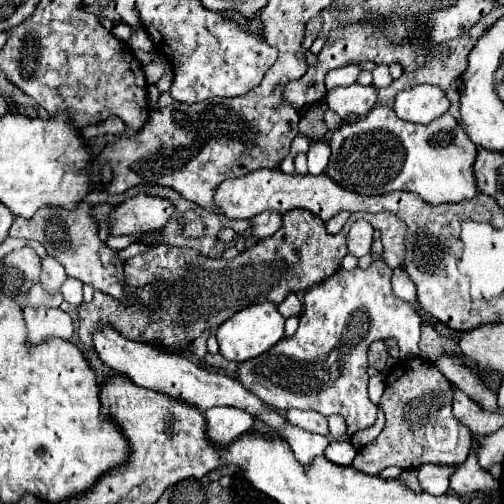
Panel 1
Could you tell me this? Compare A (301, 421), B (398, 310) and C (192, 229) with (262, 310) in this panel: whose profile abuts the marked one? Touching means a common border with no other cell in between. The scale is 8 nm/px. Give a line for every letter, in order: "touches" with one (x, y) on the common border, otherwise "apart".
A: apart
B: touches (262, 353)
C: apart

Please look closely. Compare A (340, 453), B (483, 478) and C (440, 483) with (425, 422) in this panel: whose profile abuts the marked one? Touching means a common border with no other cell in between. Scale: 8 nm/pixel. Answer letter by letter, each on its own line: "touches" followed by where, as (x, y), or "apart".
A: touches (353, 457)
B: touches (468, 452)
C: touches (435, 464)

